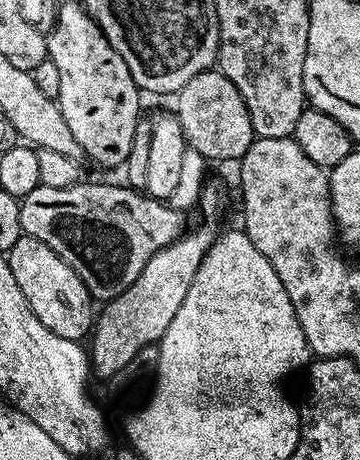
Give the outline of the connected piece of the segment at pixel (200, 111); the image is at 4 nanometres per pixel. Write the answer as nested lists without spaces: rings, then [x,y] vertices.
[[[210,69],[191,77],[191,81],[187,81],[187,85],[183,85],[181,90],[176,92],[176,99],[175,114],[183,129],[185,142],[206,161],[240,161],[243,153],[251,149],[255,138],[251,113],[247,113],[247,105],[239,89],[235,89],[235,85],[231,85],[231,81],[227,81],[227,77],[221,74],[220,70]]]

